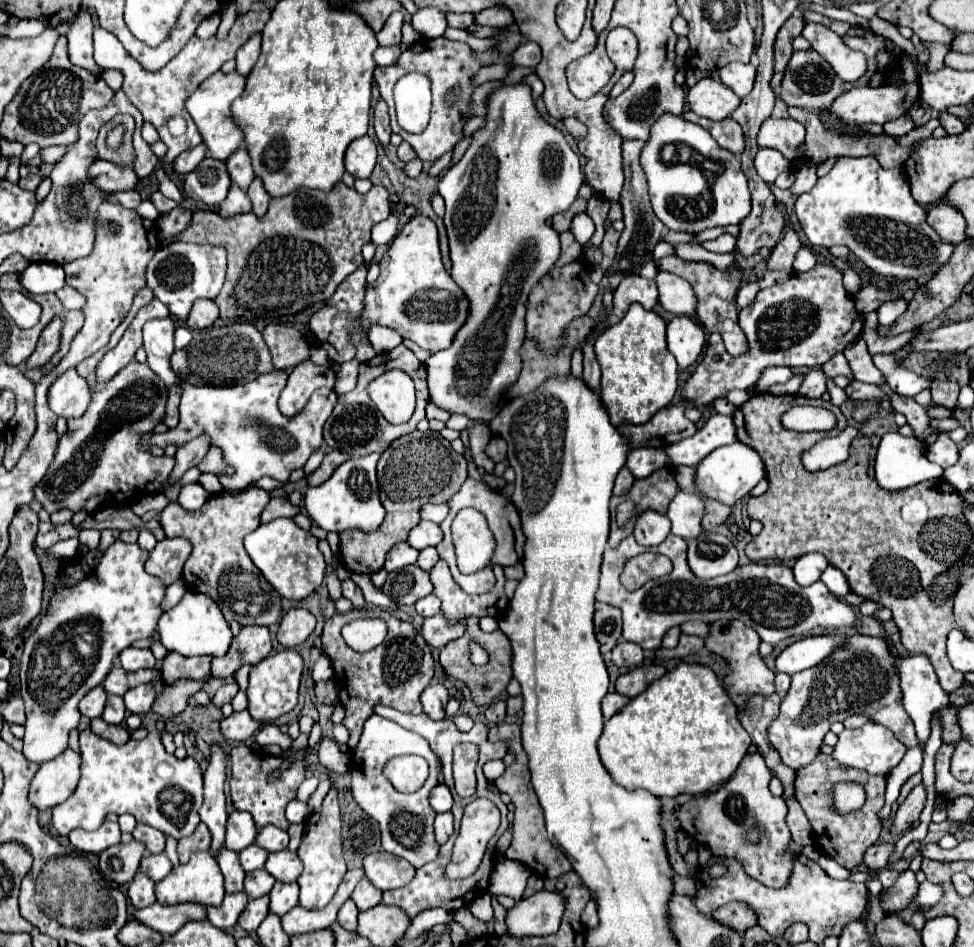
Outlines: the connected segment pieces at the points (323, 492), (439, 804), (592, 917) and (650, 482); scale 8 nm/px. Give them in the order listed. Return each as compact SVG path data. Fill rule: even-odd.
M379 453L349 459L343 465L335 469L329 481L325 481L319 487L309 487L305 495L305 509L309 517L325 531L347 531L347 529L359 529L359 531L377 531L377 527L385 519L385 507L379 501L379 485L377 485L377 473L375 463L379 459ZM365 481L371 485L369 497L361 497Z
M439 783L439 785L431 791L431 795L429 795L429 803L431 803L431 807L433 807L437 813L445 813L445 811L449 811L451 805L453 805L451 791L449 791L443 783Z
M591 899L591 903L585 907L585 911L583 911L583 923L585 923L585 927L595 927L597 925L597 907L595 907L595 901Z
M661 467L653 475L645 479L637 479L627 493L627 499L635 503L635 513L645 509L655 509L659 513L667 513L671 499L677 495L679 485L675 481L671 467Z

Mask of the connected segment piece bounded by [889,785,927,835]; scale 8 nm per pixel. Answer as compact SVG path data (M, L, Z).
M917 785L907 795L907 799L899 805L899 809L897 809L897 813L895 813L895 817L893 817L891 825L889 825L891 835L901 835L903 831L907 831L911 827L913 821L919 819L919 813L921 813L921 809L925 805L925 795L927 793L925 793L923 785Z

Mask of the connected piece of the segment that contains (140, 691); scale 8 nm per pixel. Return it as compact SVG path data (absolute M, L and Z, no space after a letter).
M137 685L137 687L129 689L123 695L123 699L125 699L125 707L129 713L145 715L151 711L151 705L155 701L155 693L153 693L151 685Z

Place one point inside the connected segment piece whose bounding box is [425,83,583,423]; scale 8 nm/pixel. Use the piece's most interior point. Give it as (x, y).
(519, 171)

